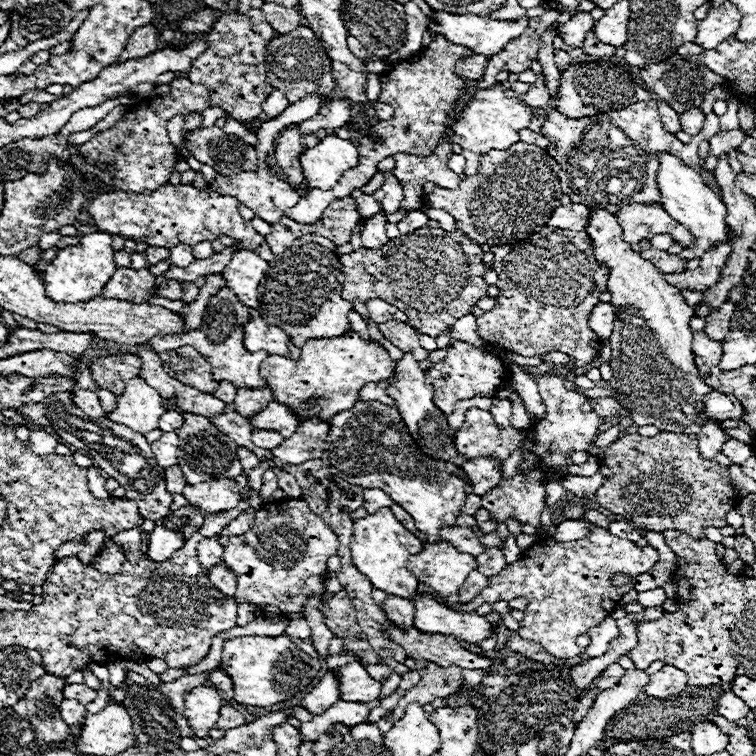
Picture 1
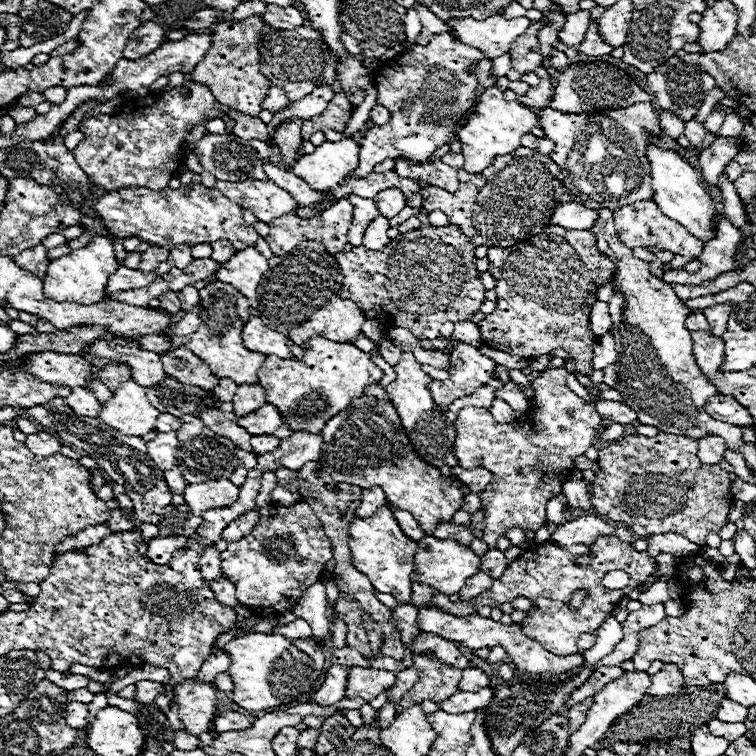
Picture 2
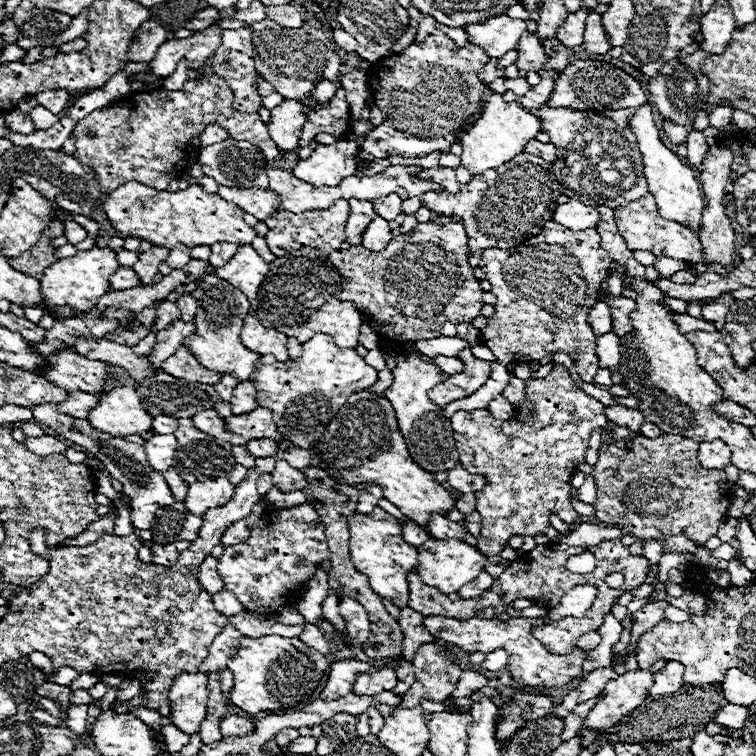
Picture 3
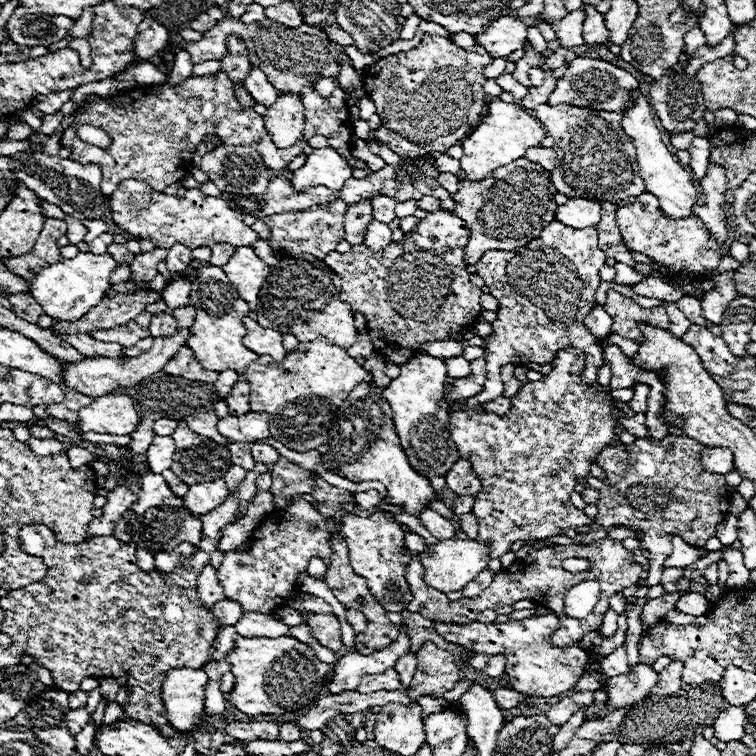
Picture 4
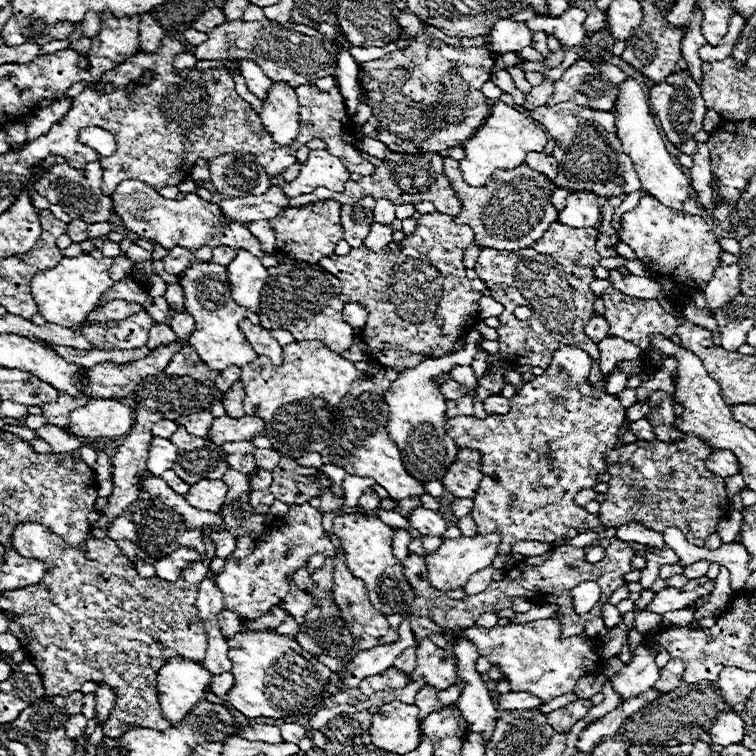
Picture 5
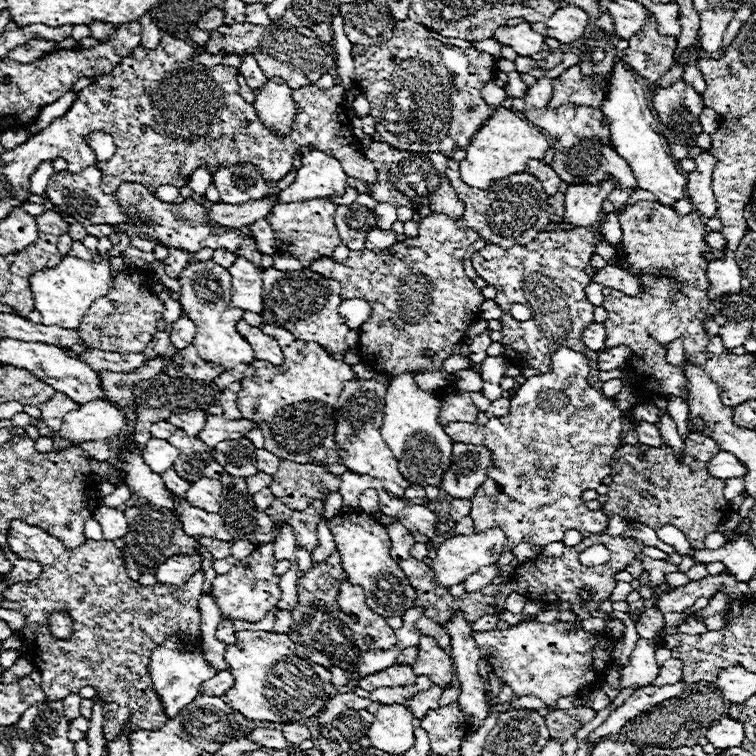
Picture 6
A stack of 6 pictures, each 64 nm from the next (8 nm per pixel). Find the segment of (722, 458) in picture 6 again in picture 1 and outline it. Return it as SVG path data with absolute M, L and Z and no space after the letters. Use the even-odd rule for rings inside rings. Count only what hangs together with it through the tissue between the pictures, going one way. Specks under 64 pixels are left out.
M708 420L708 422L702 426L700 434L698 434L700 454L702 454L704 458L708 458L708 460L714 458L714 454L722 450L722 444L724 444L726 440L728 440L728 438L726 438L724 432L716 426L716 422L714 422L714 420Z

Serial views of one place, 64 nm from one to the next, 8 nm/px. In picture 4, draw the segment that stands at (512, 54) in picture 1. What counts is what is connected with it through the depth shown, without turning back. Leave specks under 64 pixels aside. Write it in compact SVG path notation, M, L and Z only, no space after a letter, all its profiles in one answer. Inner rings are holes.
M526 40L526 42L524 42L524 56L516 62L516 80L522 82L522 84L526 84L526 86L530 86L528 70L530 70L530 68L538 68L538 66L542 66L542 60L544 60L542 54L536 52L534 46Z

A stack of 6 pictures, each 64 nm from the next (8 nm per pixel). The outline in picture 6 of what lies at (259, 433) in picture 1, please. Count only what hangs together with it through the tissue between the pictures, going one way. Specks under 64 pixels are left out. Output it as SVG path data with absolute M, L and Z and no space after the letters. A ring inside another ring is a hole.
M256 450L256 462L258 462L258 470L260 472L268 472L270 476L274 476L276 474L276 468L278 468L278 464L280 464L280 458L278 456L274 456L272 452L268 452L268 450Z

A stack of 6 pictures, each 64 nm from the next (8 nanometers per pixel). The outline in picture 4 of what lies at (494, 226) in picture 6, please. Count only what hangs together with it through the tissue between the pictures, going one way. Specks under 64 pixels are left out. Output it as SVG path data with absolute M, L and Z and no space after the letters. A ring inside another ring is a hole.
M441 154L435 159L435 165L440 172L457 173L460 170L459 160L449 156L448 154ZM518 158L504 168L496 168L484 180L460 182L452 200L456 204L454 214L468 222L470 240L464 248L466 264L476 264L488 248L520 248L540 236L540 232L556 216L556 188L540 164L530 162L528 158Z

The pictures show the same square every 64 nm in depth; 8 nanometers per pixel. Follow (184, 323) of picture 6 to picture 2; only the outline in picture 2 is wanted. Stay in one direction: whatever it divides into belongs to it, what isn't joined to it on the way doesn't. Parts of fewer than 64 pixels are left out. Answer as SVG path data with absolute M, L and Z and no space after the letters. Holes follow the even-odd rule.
M194 286L182 288L182 290L178 292L178 298L180 298L180 302L182 302L182 308L184 308L184 310L192 310L192 308L194 308L194 304L198 302L198 290L196 290Z

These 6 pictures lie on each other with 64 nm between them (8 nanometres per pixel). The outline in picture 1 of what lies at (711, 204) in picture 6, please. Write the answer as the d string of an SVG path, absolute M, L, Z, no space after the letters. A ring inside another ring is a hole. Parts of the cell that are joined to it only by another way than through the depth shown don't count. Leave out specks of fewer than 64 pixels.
M688 108L686 112L680 112L678 118L680 118L680 126L686 134L694 136L696 132L700 132L702 124L704 124L704 112L700 108Z

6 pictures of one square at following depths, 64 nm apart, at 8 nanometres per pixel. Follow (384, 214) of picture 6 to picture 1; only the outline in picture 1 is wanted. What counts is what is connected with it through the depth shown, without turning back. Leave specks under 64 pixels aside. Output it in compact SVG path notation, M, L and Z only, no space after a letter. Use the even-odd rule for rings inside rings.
M392 170L384 172L384 178L386 178L384 184L376 192L376 200L380 202L380 206L382 206L382 210L386 214L392 214L394 210L400 208L400 202L404 200L404 190L402 190L402 186L396 180L396 176L394 176Z

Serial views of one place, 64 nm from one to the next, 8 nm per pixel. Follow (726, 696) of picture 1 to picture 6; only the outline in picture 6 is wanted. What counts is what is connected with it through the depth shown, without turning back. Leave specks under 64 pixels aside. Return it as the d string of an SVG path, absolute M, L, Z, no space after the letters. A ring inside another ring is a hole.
M722 716L706 734L708 742L716 748L732 748L740 746L744 740L744 726L738 720L732 720L730 716Z

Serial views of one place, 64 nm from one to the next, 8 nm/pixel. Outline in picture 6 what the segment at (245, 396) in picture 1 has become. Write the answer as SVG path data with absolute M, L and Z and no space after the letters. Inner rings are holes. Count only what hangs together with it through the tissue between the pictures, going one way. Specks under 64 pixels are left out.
M234 382L234 384L230 384L228 388L224 388L222 390L222 394L218 396L218 402L220 402L220 406L224 408L224 416L226 418L240 418L242 414L240 414L240 410L238 410L238 392L242 390L242 384L240 382Z

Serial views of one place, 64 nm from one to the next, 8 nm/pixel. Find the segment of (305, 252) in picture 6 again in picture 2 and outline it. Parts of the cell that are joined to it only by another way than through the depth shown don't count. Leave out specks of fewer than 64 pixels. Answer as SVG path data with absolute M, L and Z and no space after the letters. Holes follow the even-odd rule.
M340 198L336 204L332 204L328 210L320 212L320 216L314 216L312 220L300 220L292 212L288 216L280 216L280 220L270 222L270 234L266 236L266 242L270 244L272 254L280 256L284 252L290 252L296 242L300 240L320 240L328 248L330 254L336 254L348 244L348 228L352 224L352 204L348 198Z

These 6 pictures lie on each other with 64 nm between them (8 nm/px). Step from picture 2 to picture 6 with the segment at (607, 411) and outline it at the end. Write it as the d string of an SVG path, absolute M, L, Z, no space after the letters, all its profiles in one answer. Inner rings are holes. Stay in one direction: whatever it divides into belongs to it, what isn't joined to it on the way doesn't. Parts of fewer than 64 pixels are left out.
M642 420L640 424L636 424L634 432L638 434L640 444L648 444L648 446L664 446L658 428L656 428L654 424L650 424L650 422L644 422L644 420Z

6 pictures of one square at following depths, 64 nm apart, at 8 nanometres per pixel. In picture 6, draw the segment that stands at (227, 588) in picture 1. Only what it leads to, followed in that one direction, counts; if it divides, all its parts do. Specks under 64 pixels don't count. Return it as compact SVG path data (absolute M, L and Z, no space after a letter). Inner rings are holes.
M228 618L220 620L216 636L218 636L222 642L226 642L226 644L234 644L234 642L236 642L236 636L234 636L234 626L232 626L232 622L230 622Z

